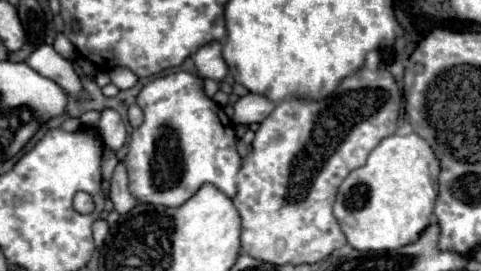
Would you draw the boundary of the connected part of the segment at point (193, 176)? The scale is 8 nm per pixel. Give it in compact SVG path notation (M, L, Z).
M176 72L170 76L156 78L148 82L138 94L138 106L144 112L144 122L130 136L128 154L124 156L124 164L128 166L128 188L140 206L164 206L176 208L182 206L202 184L212 184L228 198L234 198L236 174L240 172L242 158L236 150L236 130L226 112L202 94L202 78L196 78L188 72Z

